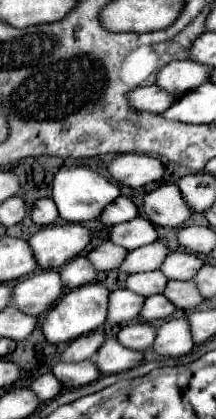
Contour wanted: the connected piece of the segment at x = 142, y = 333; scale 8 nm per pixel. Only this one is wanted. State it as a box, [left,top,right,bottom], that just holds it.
[117,322,155,350]

